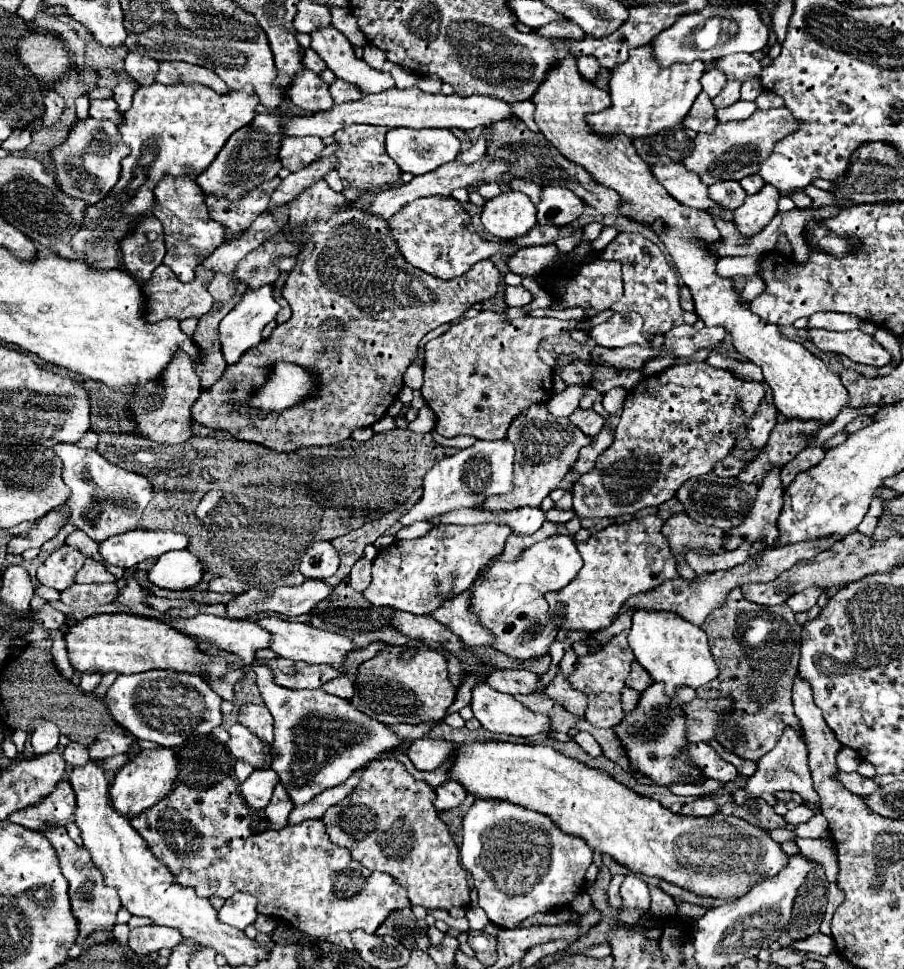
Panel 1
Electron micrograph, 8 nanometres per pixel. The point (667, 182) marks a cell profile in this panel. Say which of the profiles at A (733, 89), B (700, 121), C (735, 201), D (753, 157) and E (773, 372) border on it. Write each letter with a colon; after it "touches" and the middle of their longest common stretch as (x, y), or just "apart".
A: apart
B: apart
C: touches (711, 197)
D: touches (696, 173)
E: touches (671, 195)

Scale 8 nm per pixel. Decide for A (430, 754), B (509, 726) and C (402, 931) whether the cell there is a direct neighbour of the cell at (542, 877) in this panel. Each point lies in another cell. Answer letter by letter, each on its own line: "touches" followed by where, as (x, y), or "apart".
A: touches (541, 814)
B: apart
C: apart

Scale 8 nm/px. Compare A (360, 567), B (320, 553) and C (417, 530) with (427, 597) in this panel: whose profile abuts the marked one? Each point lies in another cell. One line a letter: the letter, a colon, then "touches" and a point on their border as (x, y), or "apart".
A: touches (371, 576)
B: apart
C: touches (419, 537)

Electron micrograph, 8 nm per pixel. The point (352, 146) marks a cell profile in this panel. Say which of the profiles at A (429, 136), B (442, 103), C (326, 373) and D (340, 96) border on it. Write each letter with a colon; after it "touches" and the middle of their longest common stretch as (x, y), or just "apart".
A: touches (388, 154)
B: touches (362, 123)
C: touches (346, 198)
D: apart

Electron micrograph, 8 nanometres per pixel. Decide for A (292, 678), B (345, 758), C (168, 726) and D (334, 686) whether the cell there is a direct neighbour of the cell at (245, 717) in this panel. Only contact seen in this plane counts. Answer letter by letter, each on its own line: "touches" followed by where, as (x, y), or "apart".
A: apart
B: touches (272, 722)
C: apart
D: apart

